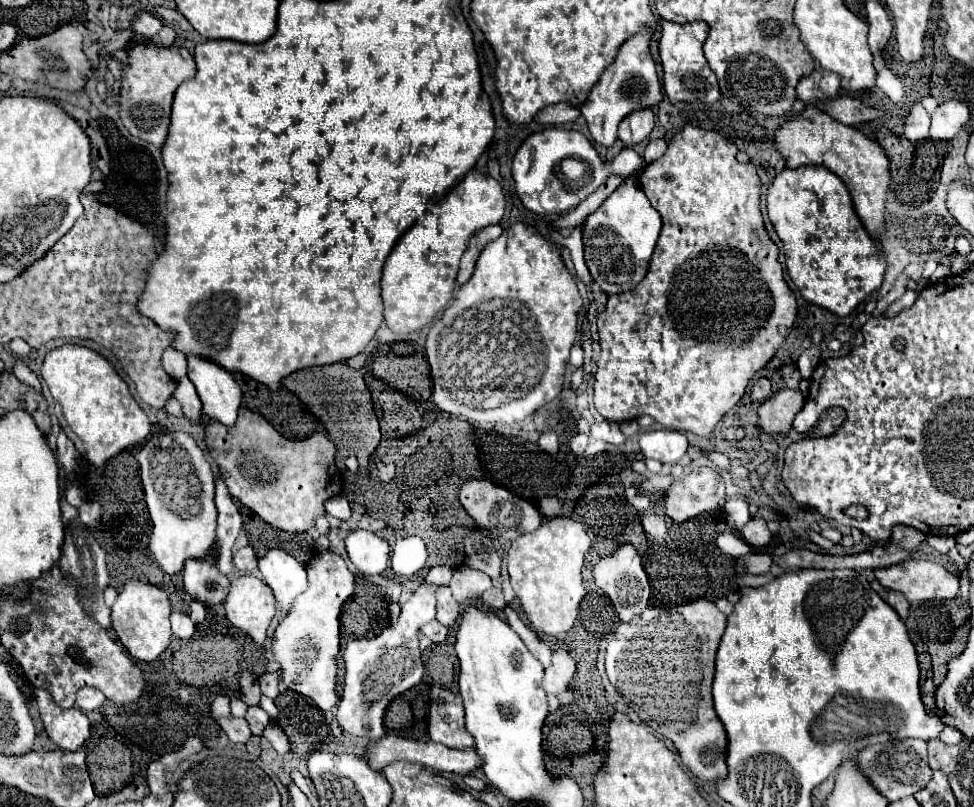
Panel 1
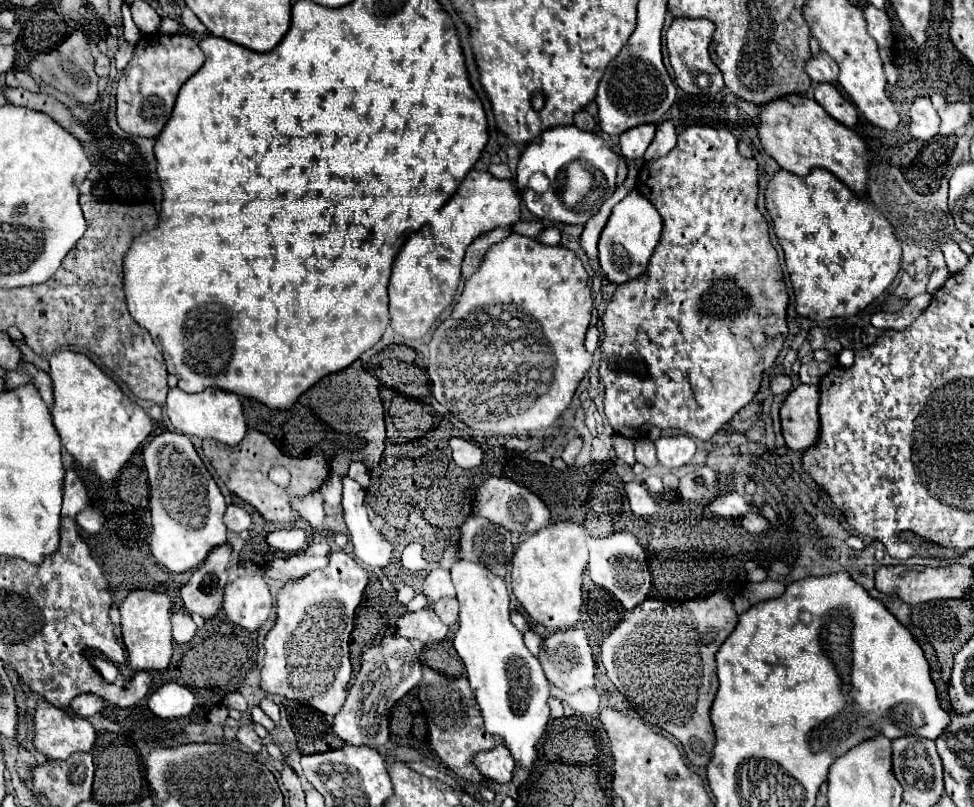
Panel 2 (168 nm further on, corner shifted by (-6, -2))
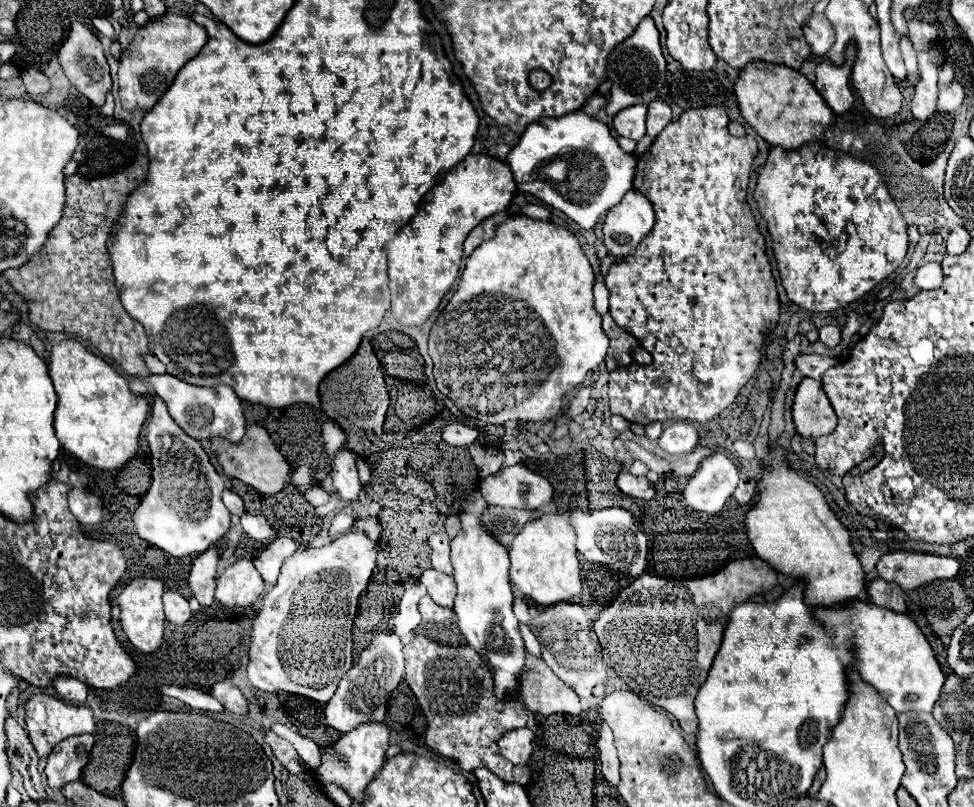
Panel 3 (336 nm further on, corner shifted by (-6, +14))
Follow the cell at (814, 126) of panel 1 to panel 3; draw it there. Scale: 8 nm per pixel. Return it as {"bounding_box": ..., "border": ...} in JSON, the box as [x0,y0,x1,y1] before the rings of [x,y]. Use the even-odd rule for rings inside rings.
{"bounding_box":[735,64,835,150],"border":[[[749,64],[735,82],[739,108],[749,126],[771,146],[797,150],[807,142],[821,142],[827,128],[835,126],[835,114],[821,100],[815,86],[797,70],[777,64]]]}

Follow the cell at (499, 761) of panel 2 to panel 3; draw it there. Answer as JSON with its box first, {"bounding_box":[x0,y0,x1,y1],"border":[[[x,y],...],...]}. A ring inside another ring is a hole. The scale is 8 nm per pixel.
{"bounding_box":[499,728,533,764],"border":[[[515,728],[505,732],[499,742],[499,752],[511,764],[527,764],[533,752],[533,732],[529,728]]]}

